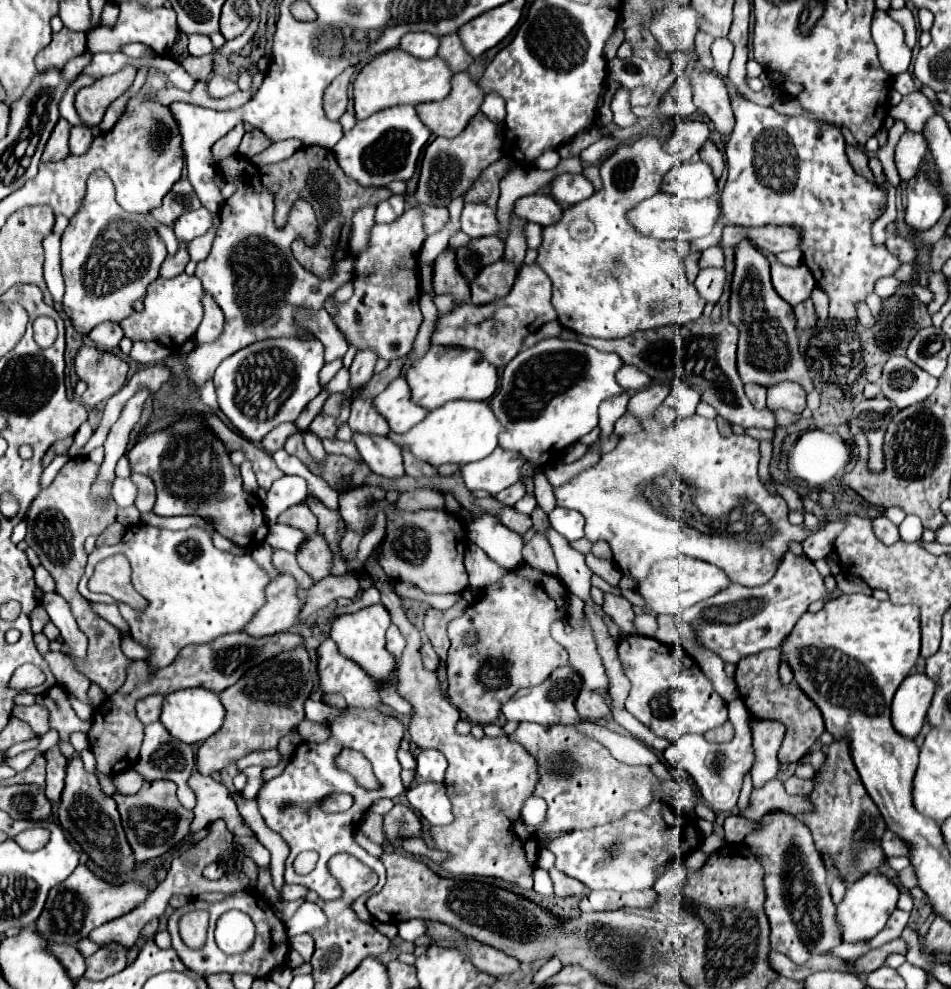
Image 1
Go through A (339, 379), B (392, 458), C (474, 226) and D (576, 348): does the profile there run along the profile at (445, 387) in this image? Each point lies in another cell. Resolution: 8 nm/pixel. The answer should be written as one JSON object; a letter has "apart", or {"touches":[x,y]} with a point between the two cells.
{"A":"apart","B":"apart","C":"apart","D":{"touches":[497,387]}}

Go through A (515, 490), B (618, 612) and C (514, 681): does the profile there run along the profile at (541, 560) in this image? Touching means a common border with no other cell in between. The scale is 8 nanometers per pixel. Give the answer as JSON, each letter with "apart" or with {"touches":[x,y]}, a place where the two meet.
{"A":"apart","B":"apart","C":{"touches":[540,570]}}

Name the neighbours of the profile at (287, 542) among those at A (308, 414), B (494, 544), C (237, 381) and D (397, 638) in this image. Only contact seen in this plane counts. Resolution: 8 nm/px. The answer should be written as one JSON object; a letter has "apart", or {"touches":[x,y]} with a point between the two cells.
{"A":"apart","B":"apart","C":"apart","D":"apart"}

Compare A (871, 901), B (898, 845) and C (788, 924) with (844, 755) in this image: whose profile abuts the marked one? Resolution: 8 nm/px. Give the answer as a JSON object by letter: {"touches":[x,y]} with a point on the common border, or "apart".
{"A":{"touches":[862,876]},"B":{"touches":[880,846]},"C":{"touches":[811,835]}}

